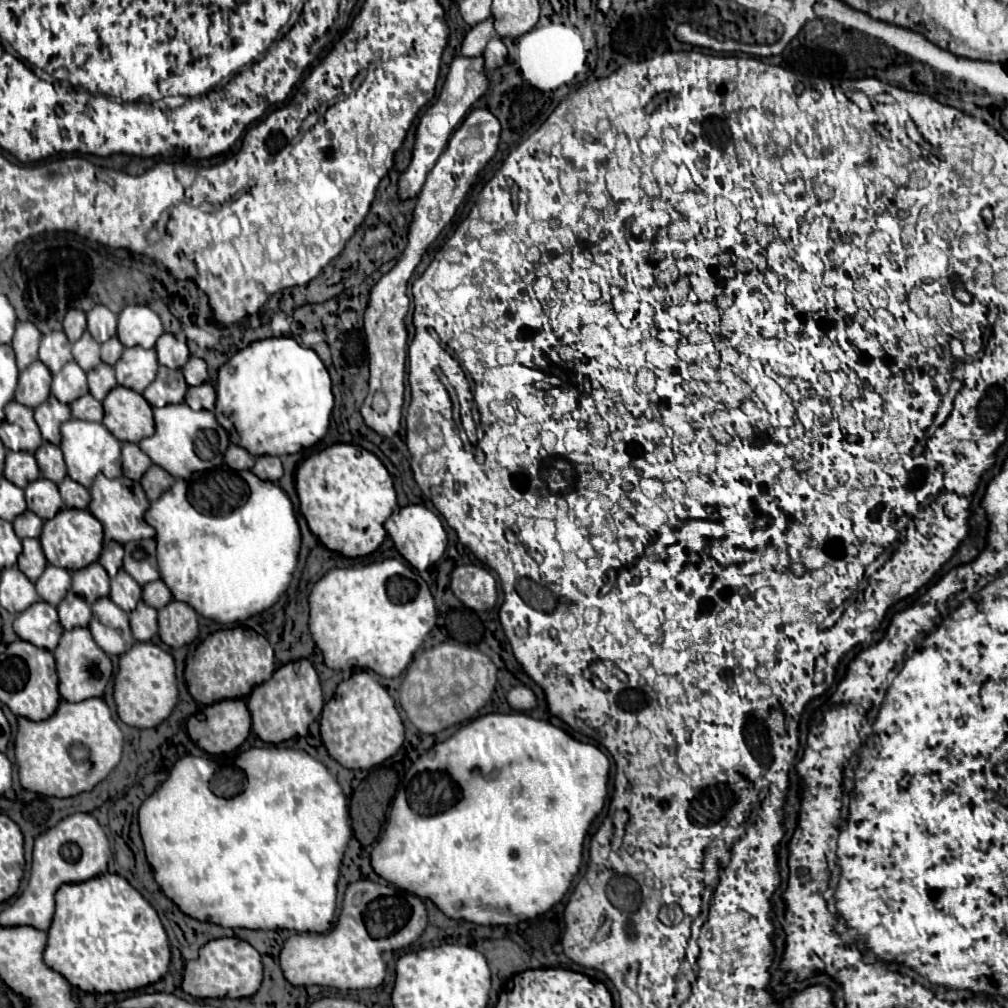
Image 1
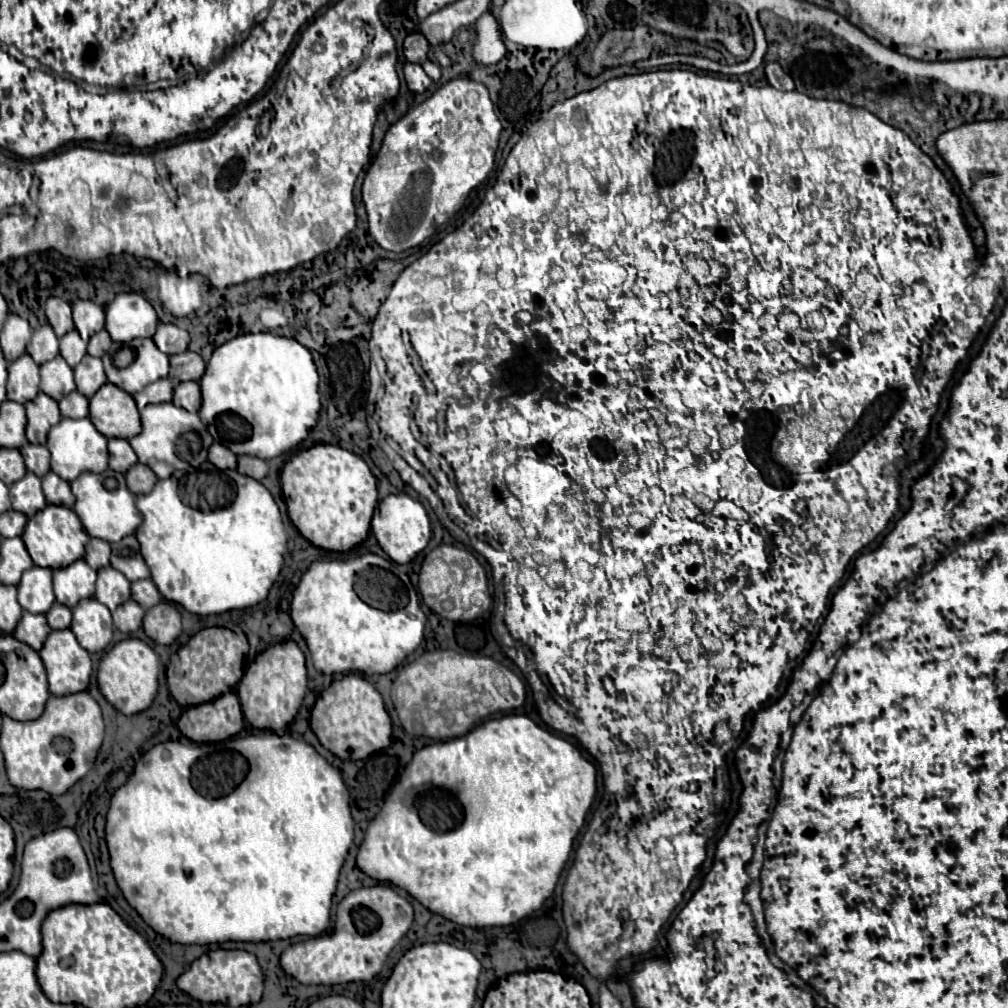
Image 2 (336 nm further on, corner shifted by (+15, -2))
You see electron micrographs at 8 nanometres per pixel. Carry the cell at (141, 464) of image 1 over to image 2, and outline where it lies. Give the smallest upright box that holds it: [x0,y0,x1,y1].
[108,439,138,473]

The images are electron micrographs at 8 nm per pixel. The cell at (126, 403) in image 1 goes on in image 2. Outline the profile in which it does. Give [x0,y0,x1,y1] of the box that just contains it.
[90,383,140,439]

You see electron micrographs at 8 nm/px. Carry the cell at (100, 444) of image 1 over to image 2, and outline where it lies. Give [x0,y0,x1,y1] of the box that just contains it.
[48,417,108,481]

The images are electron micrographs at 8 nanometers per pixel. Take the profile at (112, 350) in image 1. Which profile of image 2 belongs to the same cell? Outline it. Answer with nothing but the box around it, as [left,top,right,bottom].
[88,331,112,357]

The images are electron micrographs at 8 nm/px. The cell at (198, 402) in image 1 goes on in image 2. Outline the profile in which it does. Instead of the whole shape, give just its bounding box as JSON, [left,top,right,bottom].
[174,381,202,411]

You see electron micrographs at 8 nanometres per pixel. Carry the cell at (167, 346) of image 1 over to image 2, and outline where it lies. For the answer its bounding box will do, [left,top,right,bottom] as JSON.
[152,323,190,355]

